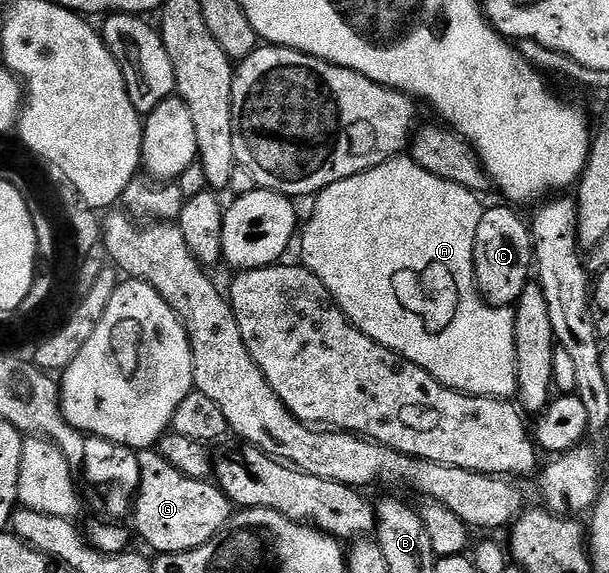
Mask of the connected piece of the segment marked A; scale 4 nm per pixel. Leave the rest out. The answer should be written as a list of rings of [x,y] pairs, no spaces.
[[[396,157],[388,163],[377,165],[360,175],[349,177],[345,181],[337,181],[319,192],[314,200],[315,208],[311,211],[311,220],[307,228],[302,228],[303,259],[302,266],[308,267],[313,274],[329,289],[335,303],[347,314],[347,320],[361,333],[365,333],[377,345],[385,345],[393,353],[413,361],[425,373],[429,373],[441,385],[451,391],[459,391],[463,395],[488,395],[491,399],[510,400],[518,392],[517,369],[515,368],[515,313],[510,307],[490,307],[479,294],[479,286],[475,284],[475,242],[477,241],[477,225],[481,225],[481,217],[485,210],[479,204],[480,196],[467,187],[457,185],[453,181],[445,181],[417,165],[410,157]]]

